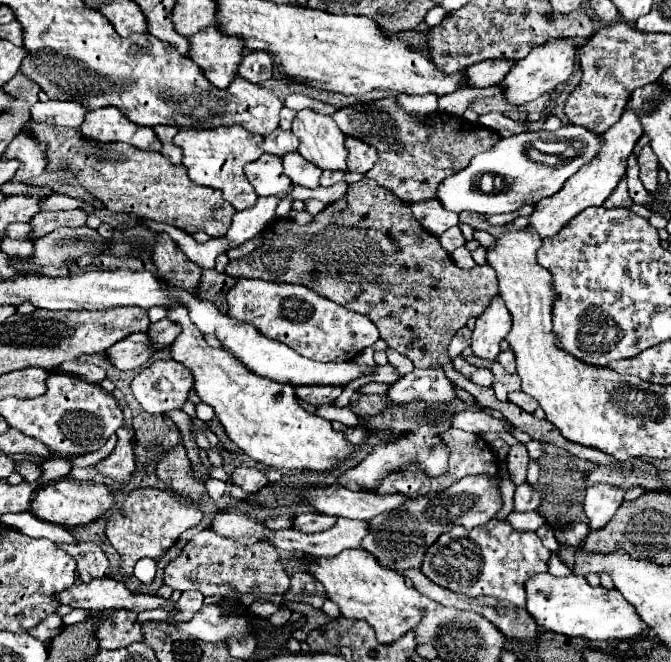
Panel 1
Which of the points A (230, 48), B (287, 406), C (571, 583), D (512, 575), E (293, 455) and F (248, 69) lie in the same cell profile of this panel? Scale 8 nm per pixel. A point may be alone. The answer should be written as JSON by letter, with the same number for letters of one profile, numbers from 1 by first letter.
{"A":1,"B":2,"C":3,"D":4,"E":2,"F":5}

